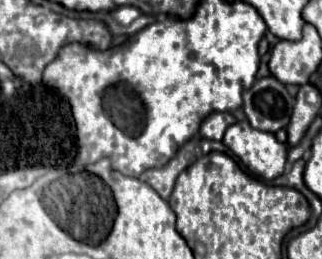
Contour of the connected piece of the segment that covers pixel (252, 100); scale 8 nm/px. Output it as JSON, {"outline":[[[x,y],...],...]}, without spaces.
{"outline":[[[273,76],[257,80],[243,92],[243,110],[251,126],[275,134],[285,128],[291,118],[295,98]]]}

